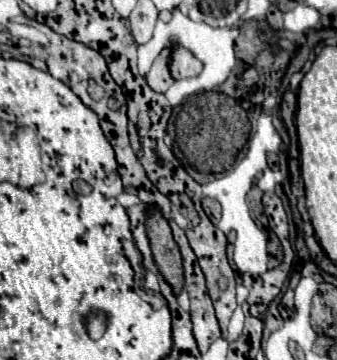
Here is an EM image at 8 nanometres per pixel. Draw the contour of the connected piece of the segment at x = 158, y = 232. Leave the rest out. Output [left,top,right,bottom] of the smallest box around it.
[147,210,183,296]

